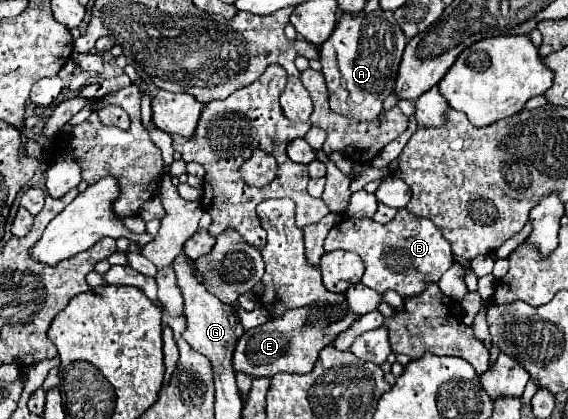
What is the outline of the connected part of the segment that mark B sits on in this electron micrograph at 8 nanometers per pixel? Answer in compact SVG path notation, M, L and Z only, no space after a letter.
M399 210L389 224L379 224L371 218L345 218L325 238L325 252L349 250L361 256L365 264L363 284L383 294L393 288L401 296L419 294L427 282L437 282L443 272L453 264L453 252L449 242L445 242L441 230L431 220L417 218L407 210Z

